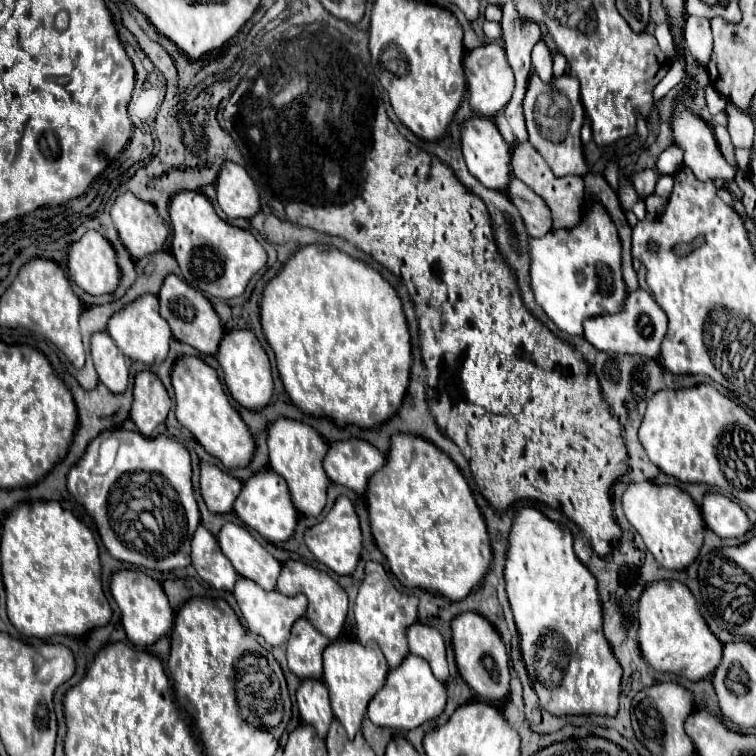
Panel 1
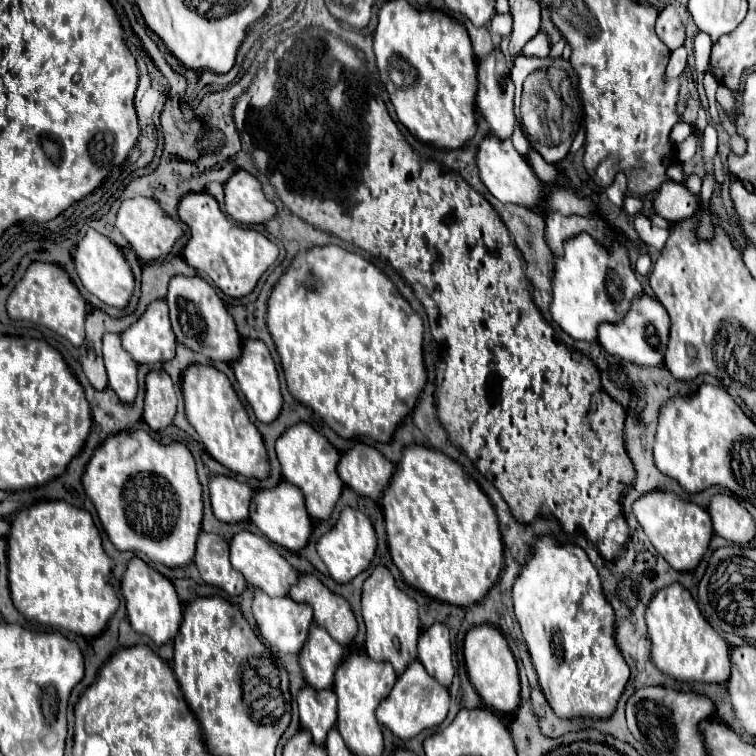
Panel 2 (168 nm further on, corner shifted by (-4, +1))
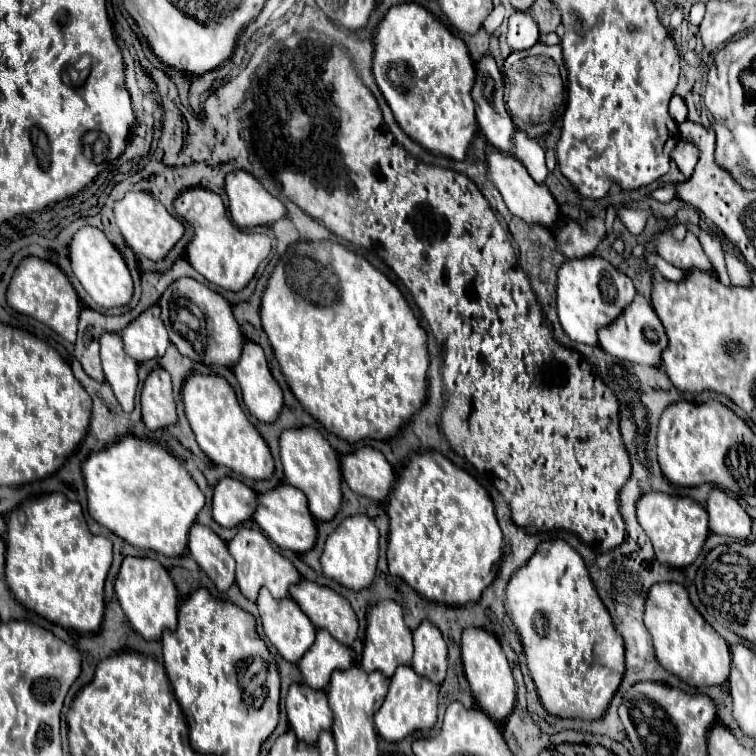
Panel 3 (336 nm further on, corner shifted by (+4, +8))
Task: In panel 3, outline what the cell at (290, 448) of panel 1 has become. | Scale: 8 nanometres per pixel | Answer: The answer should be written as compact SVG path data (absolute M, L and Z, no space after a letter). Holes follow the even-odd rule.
M291 428L281 434L281 464L285 472L285 482L299 488L309 502L311 514L319 522L333 520L341 508L341 470L339 454L315 428Z

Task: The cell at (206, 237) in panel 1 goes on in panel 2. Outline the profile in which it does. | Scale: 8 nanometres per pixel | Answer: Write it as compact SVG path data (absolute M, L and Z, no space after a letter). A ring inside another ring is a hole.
M187 193L179 203L179 219L189 227L191 237L183 249L185 261L205 273L217 289L221 289L229 297L245 297L249 295L261 275L275 263L279 249L265 235L243 229L241 225L229 221L225 213L221 213L219 203L209 193Z

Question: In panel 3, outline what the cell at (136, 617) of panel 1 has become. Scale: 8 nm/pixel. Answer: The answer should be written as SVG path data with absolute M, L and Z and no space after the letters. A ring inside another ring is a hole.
M125 558L115 580L117 600L131 624L131 628L145 640L161 640L163 630L177 628L179 594L169 572L153 558Z

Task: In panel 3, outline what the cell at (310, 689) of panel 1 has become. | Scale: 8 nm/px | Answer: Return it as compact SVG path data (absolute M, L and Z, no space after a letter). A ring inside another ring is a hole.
M291 684L285 708L289 726L293 728L297 740L305 744L315 744L319 732L331 730L333 712L329 710L327 694L321 690L309 690L305 684Z

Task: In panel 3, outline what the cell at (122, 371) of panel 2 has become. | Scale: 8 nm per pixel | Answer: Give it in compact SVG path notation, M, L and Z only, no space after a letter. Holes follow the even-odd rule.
M119 334L101 336L101 362L115 398L125 412L131 412L137 392L137 362L133 362L133 358L125 354Z

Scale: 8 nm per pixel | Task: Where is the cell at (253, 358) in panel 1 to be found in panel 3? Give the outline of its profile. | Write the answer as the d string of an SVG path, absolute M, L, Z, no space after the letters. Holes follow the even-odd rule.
M247 342L233 372L249 414L267 424L275 422L283 408L283 392L269 370L263 348L255 342Z

